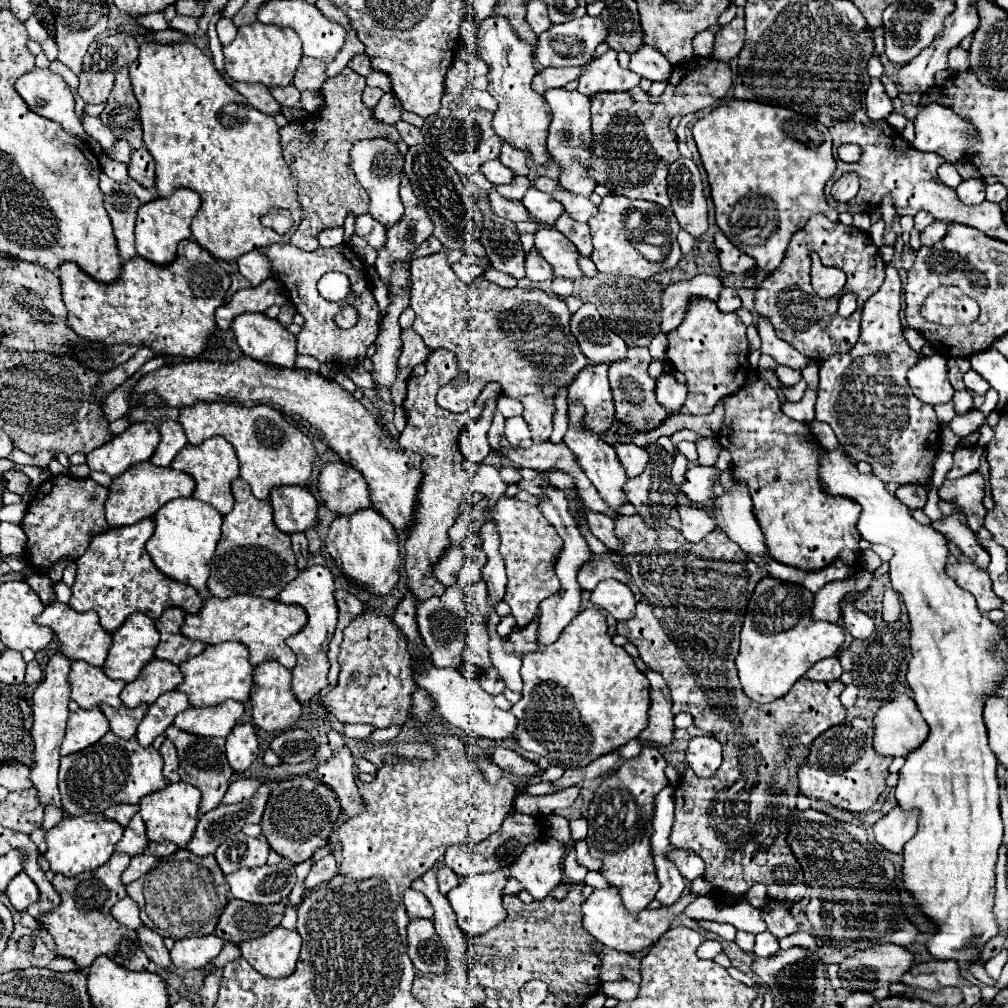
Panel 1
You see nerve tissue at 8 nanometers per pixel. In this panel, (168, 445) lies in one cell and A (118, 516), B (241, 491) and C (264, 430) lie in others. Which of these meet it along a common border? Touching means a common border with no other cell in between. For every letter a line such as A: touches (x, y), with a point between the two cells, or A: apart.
A: touches (157, 465)
B: apart
C: touches (183, 430)

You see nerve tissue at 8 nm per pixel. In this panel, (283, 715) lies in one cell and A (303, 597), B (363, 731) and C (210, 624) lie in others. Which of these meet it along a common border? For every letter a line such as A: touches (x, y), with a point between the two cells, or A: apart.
A: touches (292, 690)
B: apart
C: touches (274, 661)

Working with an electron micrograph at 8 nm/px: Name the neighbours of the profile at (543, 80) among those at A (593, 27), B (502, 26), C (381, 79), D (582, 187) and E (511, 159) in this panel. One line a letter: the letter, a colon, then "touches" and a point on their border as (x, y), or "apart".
A: touches (560, 66)
B: touches (533, 87)
C: apart
D: touches (552, 88)
E: apart

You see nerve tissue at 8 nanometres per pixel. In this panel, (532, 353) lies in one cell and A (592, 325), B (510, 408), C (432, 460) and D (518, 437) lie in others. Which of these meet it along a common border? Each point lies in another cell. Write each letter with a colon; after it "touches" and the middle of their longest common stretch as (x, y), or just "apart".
A: touches (577, 341)
B: touches (516, 399)
C: touches (452, 353)
D: touches (528, 428)

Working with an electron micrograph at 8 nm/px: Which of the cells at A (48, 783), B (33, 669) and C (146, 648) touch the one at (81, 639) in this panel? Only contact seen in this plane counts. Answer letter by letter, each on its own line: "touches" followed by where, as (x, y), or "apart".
A: touches (64, 655)
B: apart
C: touches (108, 650)

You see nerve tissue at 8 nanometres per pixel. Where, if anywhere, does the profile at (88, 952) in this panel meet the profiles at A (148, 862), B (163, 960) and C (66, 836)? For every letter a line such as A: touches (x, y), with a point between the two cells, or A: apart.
A: touches (123, 871)
B: touches (141, 947)
C: touches (86, 871)

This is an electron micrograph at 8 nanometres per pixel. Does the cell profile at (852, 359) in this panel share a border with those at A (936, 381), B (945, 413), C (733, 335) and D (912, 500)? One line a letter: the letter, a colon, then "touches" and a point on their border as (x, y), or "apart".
A: touches (912, 390)
B: touches (936, 416)
C: apart
D: touches (915, 483)

